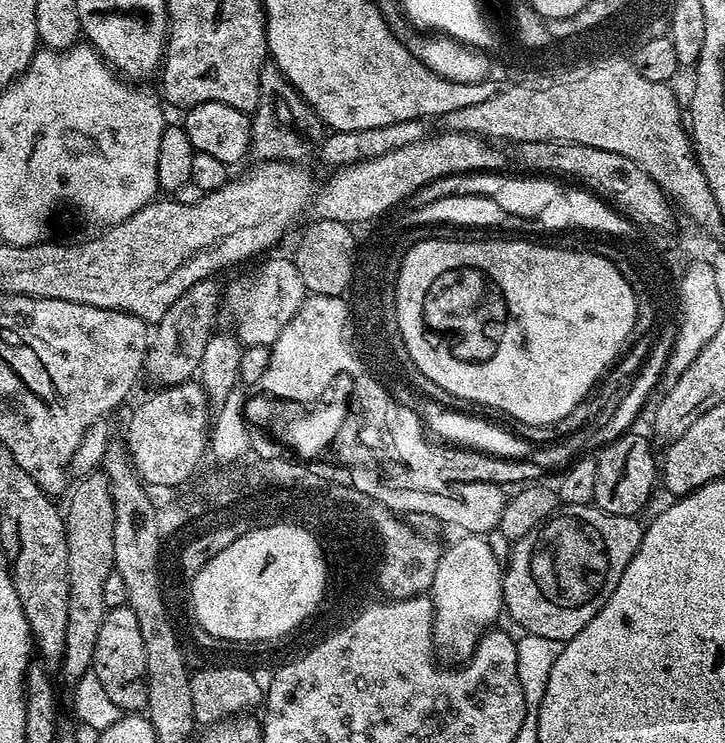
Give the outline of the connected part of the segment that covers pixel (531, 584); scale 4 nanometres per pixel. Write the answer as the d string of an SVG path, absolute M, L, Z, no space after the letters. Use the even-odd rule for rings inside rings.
M565 504L552 513L543 524L530 534L512 544L511 556L503 569L504 606L507 615L512 615L516 624L524 627L527 634L538 634L538 638L554 638L566 642L578 634L606 606L610 594L618 586L618 578L630 566L630 558L640 548L645 525L634 516L606 514L592 504Z

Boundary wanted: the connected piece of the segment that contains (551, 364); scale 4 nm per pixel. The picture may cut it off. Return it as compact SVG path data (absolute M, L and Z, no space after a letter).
M528 240L419 241L410 246L401 259L395 297L398 340L408 340L408 348L412 348L416 364L420 364L432 380L440 380L444 388L452 388L457 401L475 406L479 400L488 400L489 405L508 408L508 412L512 412L512 416L520 416L520 420L556 420L556 416L564 416L564 412L575 413L584 395L599 380L601 382L625 351L630 340L628 335L635 330L638 315L635 292L614 262L602 255L584 256L575 247L551 248L548 244L531 244Z

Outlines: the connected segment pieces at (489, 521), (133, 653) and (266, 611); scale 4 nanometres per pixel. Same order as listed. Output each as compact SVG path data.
M368 480L368 484L359 481L358 488L360 492L365 488L369 492L376 492L376 488L380 488L380 498L377 503L386 506L390 511L403 514L410 517L414 514L428 514L431 518L438 521L439 525L453 524L459 531L464 534L474 536L484 536L500 527L500 519L504 507L508 505L509 493L505 491L501 485L487 484L486 482L470 482L469 484L455 485L454 490L447 496L432 496L432 492L404 492L404 488L400 488L400 492L396 492L396 488L392 488L392 492L388 492L388 488L384 488L384 484L372 484L372 480Z
M129 606L109 608L98 630L91 671L96 672L103 689L125 713L136 714L147 706L148 674L146 646L143 645L138 618Z
M298 523L270 524L264 528L250 530L238 538L236 542L230 543L230 546L227 546L226 550L222 550L222 552L214 558L210 558L192 582L192 608L196 615L196 623L199 625L199 631L204 634L209 632L217 642L223 642L228 636L275 635L276 632L284 632L285 629L292 627L293 624L296 624L296 621L311 617L313 613L317 611L315 608L319 606L320 599L324 596L324 583L330 579L330 572L325 568L320 568L320 551L317 551L314 540L314 532L302 530Z

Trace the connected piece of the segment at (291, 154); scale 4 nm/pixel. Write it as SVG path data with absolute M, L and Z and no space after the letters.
M270 58L265 60L258 74L258 106L251 113L252 143L251 155L257 161L287 160L289 162L303 161L312 140L319 141L322 136L322 121L314 109L300 96L300 92L280 72L280 68Z

